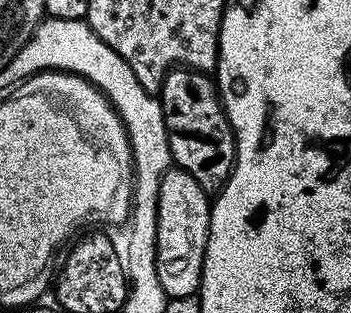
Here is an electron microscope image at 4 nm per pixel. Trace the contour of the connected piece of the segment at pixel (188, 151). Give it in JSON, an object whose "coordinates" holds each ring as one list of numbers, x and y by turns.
{"coordinates":[[174,67,165,77,157,98,165,117,172,164,189,173,205,192,217,193,227,184,235,167,235,130,227,120,216,80,205,71]]}

